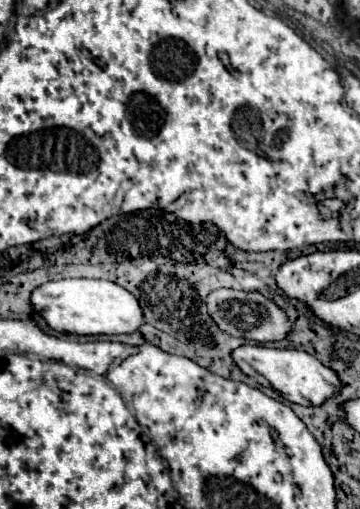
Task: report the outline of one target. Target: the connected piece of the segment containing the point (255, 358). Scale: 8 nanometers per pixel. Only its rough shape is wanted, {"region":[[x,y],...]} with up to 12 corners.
{"region":[[242,345],[244,375],[286,401],[322,405],[340,377],[304,351]]}

